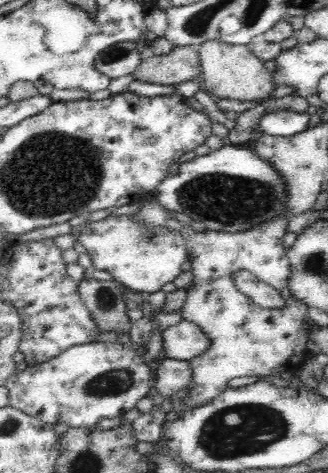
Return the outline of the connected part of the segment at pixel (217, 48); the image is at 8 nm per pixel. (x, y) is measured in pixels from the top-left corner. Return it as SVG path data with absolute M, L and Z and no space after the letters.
M207 42L198 48L203 72L201 90L216 101L227 99L260 102L271 101L270 94L275 91L273 71L265 69L264 62L258 59L246 46L231 46L221 42Z

